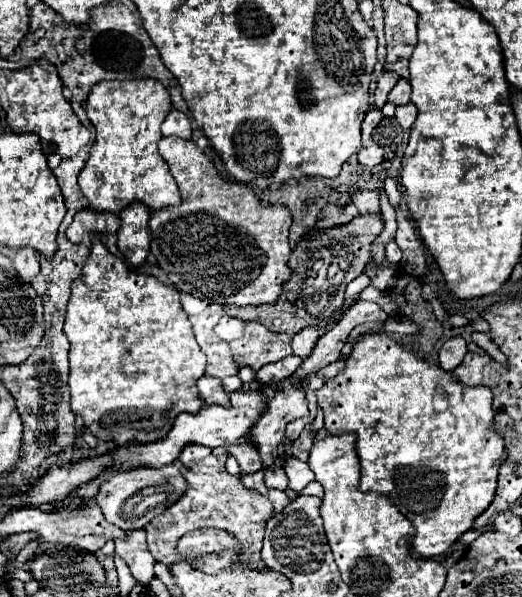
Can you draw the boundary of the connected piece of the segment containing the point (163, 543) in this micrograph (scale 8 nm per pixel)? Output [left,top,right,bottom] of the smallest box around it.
[145,443,273,573]

